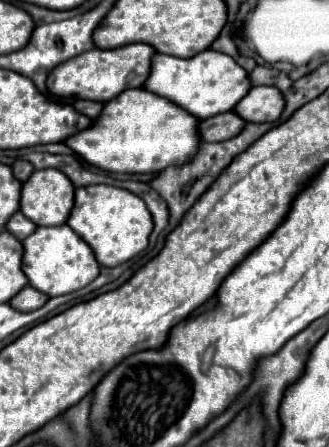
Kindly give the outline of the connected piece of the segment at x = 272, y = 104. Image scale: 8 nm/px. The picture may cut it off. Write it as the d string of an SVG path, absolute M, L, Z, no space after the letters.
M255 86L249 96L243 96L241 104L233 108L245 122L275 122L283 112L283 96L273 86Z

